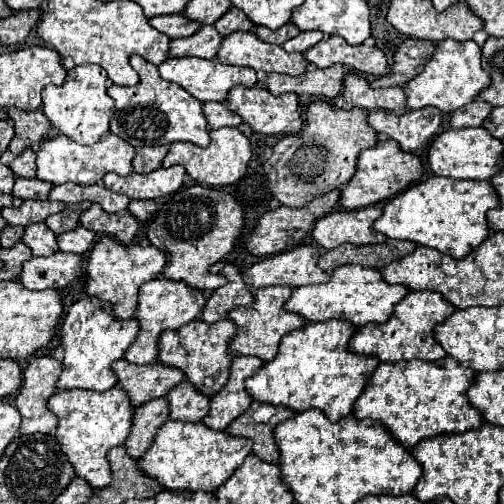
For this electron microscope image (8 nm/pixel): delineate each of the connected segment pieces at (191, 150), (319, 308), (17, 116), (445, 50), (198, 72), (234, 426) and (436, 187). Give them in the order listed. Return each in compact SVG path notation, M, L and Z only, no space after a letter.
M236 127L212 129L210 137L212 137L212 143L208 147L198 147L194 143L172 143L170 151L164 159L164 167L182 165L182 167L186 167L188 175L196 183L208 185L208 187L224 187L224 185L236 183L246 173L248 161L252 157L250 139L244 133L240 133Z
M342 265L330 273L330 281L322 285L298 287L286 309L306 317L308 321L328 321L328 319L346 319L356 327L366 323L384 323L394 313L394 307L410 293L404 285L390 285L384 281L378 269L360 267L360 265Z
M12 107L8 109L8 115L14 121L14 129L16 129L16 135L8 147L14 155L20 155L24 149L38 147L38 143L42 143L42 139L50 129L50 121L46 119L46 115L38 111L32 113L32 111L20 111Z
M442 41L438 43L432 59L426 63L424 71L406 83L408 109L422 109L428 105L438 107L442 113L452 113L468 105L482 89L490 85L490 75L480 65L482 51L474 41Z
M172 57L168 61L164 61L160 67L160 77L172 83L178 83L180 87L184 87L192 97L198 97L198 101L206 103L206 101L226 101L228 99L228 91L242 83L246 87L254 87L256 85L256 71L254 69L246 69L246 67L232 67L232 65L222 65L218 59L198 59L198 57Z
M254 401L246 413L242 413L238 419L234 419L234 423L230 423L228 433L250 437L254 441L254 453L260 459L264 459L266 463L278 463L280 451L276 447L274 429L276 425L294 415L296 411L288 407L274 407L268 403Z
M430 177L388 201L382 217L374 221L374 229L388 235L390 239L414 241L426 247L434 247L446 255L468 255L490 237L486 213L498 205L500 199L490 181Z

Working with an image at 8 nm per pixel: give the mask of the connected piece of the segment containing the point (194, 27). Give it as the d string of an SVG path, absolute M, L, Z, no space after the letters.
M178 13L178 15L158 15L150 19L150 25L158 31L162 31L164 35L168 35L170 39L180 39L180 37L190 37L196 31L200 31L202 23L196 23L192 19L188 19L186 15Z

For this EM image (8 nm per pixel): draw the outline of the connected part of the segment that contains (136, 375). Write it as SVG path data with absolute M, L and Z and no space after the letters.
M126 359L114 361L120 387L130 395L132 405L142 405L150 399L168 395L182 379L184 373L176 367L156 361L154 365L134 365Z

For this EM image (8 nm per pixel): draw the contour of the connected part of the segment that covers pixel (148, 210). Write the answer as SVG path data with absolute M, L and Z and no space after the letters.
M132 201L128 211L132 211L132 215L138 221L150 221L154 211L156 211L156 203L154 201Z

